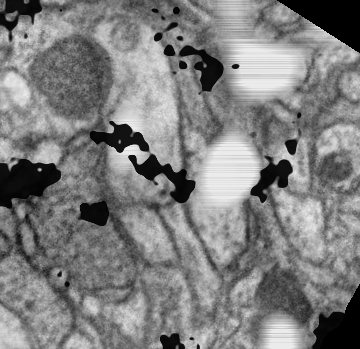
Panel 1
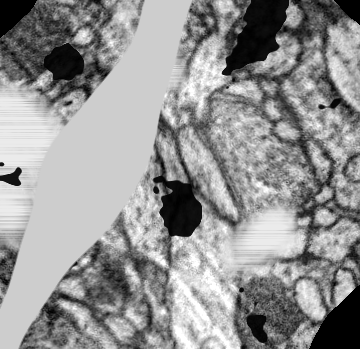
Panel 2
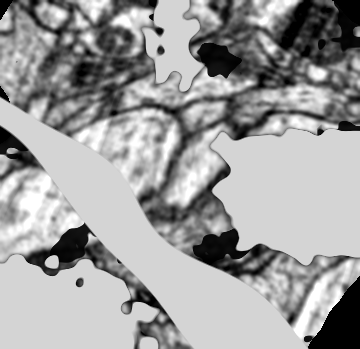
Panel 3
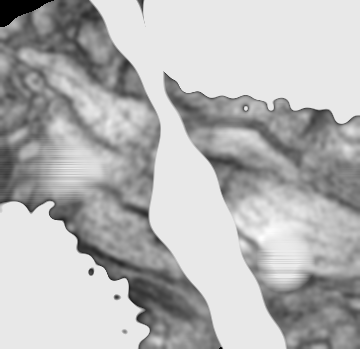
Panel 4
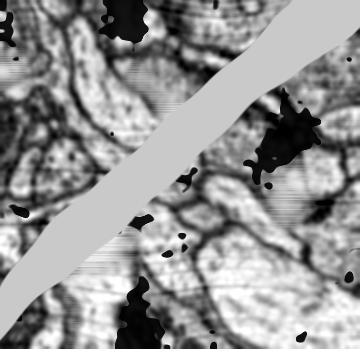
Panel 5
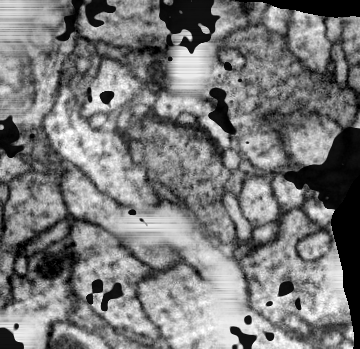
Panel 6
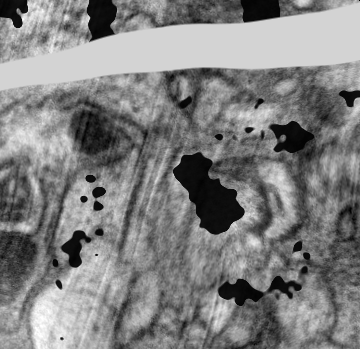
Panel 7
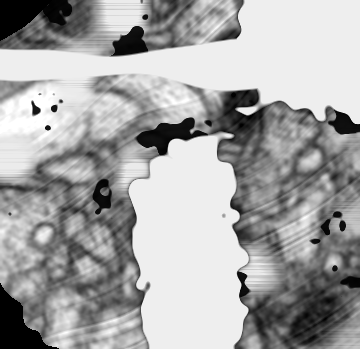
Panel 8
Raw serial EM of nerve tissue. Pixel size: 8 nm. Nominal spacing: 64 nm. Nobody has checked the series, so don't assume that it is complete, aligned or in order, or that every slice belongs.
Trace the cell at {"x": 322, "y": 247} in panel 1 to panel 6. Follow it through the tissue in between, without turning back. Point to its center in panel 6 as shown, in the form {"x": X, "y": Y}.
{"x": 42, "y": 297}

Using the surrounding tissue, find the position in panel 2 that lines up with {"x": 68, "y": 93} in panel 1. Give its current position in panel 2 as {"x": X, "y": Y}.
{"x": 267, "y": 298}

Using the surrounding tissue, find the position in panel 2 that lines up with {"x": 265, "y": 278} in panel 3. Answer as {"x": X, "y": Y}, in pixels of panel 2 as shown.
{"x": 332, "y": 150}

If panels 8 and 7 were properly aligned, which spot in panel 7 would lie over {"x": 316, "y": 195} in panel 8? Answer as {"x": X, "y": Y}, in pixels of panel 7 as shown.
{"x": 217, "y": 100}

